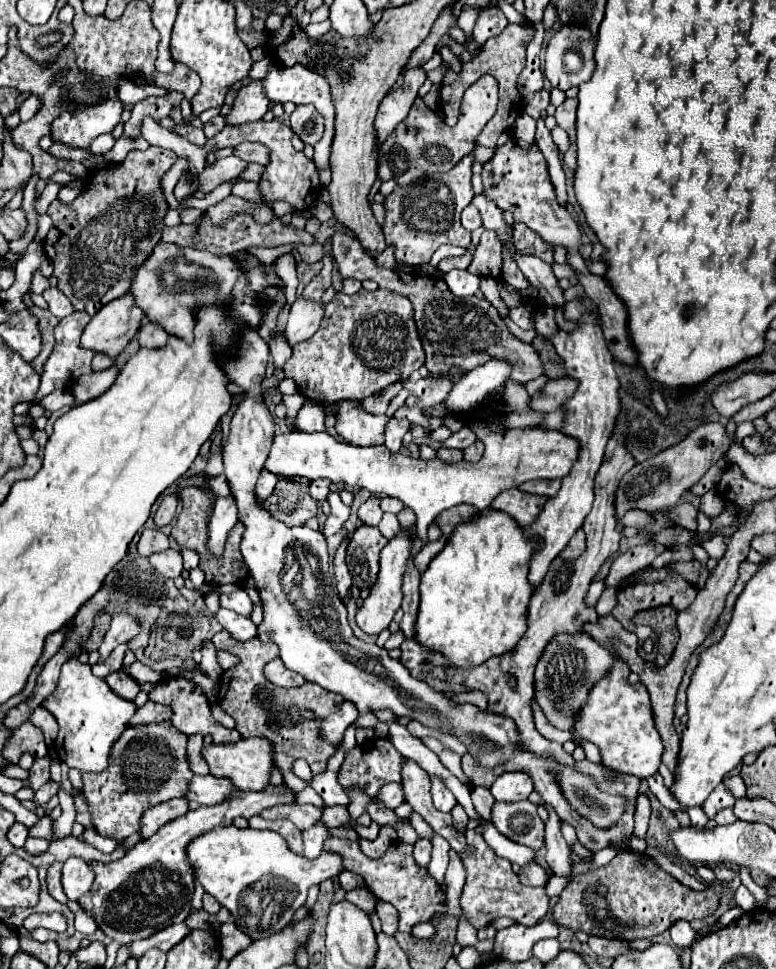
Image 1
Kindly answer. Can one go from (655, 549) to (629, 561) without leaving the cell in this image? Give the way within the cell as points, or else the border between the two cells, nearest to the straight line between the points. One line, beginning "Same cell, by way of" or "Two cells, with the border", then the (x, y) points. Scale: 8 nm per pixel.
Same cell, by way of (643, 555)

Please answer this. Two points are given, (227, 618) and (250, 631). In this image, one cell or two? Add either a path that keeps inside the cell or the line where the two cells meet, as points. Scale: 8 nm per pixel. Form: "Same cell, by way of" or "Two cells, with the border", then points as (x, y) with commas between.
Same cell, by way of (247, 632)

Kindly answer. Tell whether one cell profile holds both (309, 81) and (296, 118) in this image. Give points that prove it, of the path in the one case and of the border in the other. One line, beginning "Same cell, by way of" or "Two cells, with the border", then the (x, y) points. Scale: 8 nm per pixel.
Two cells, with the border (297, 105), (314, 104), (318, 112), (322, 114), (323, 119), (325, 119), (324, 135), (314, 147)

